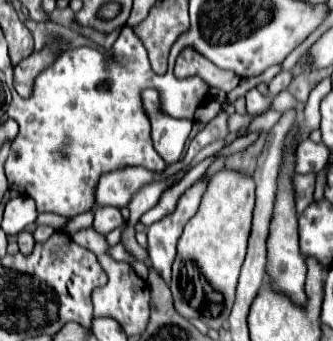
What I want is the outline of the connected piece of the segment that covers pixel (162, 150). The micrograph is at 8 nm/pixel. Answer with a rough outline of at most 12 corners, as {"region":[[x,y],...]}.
{"region":[[157,89],[143,91],[155,151],[181,159],[189,121],[169,117]]}

